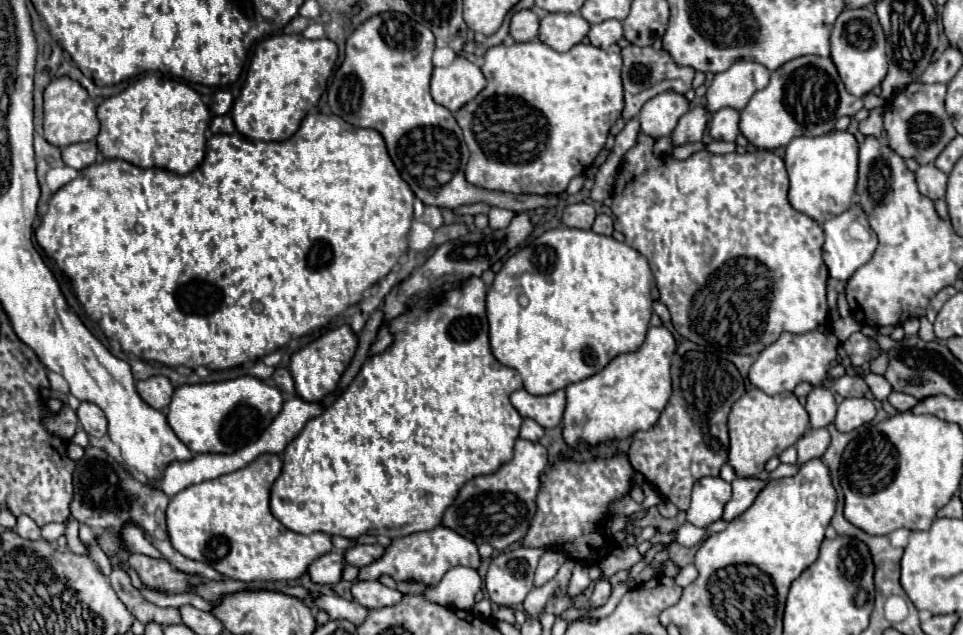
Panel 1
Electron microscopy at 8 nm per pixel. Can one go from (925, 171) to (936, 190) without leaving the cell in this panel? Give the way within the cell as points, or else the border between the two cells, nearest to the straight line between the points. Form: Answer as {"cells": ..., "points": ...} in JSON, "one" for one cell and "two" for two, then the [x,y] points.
{"cells":"one","points":[[929,180]]}

